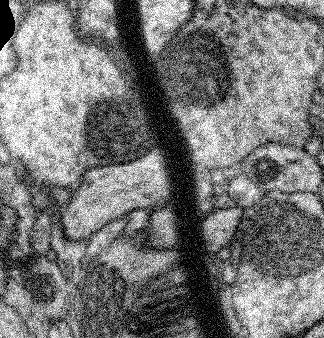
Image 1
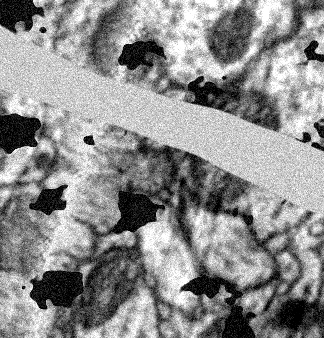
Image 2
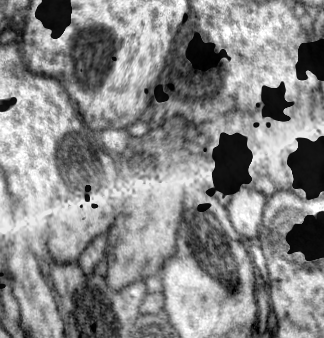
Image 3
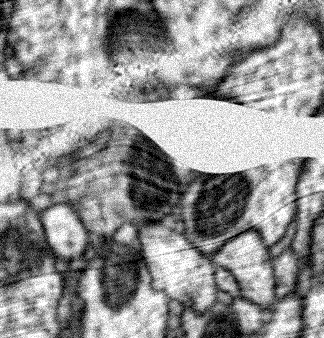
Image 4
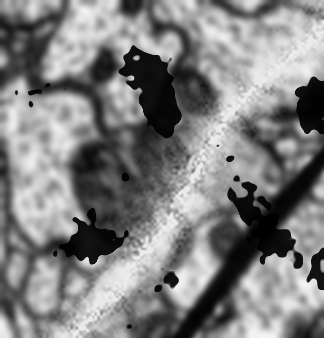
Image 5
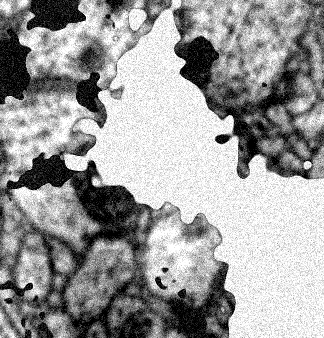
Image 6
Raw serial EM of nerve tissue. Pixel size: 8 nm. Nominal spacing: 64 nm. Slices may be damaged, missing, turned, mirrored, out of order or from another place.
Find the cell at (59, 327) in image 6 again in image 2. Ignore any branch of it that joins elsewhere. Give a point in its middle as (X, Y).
(254, 301)

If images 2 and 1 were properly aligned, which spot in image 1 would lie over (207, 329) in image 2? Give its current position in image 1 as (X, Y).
(108, 282)

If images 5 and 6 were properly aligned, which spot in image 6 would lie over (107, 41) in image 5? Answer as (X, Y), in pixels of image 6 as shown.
(93, 29)

